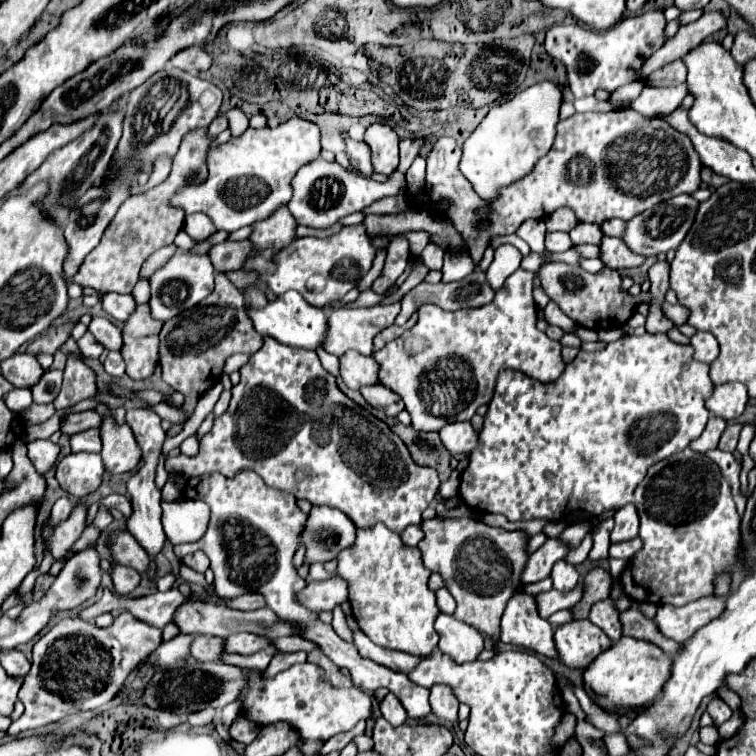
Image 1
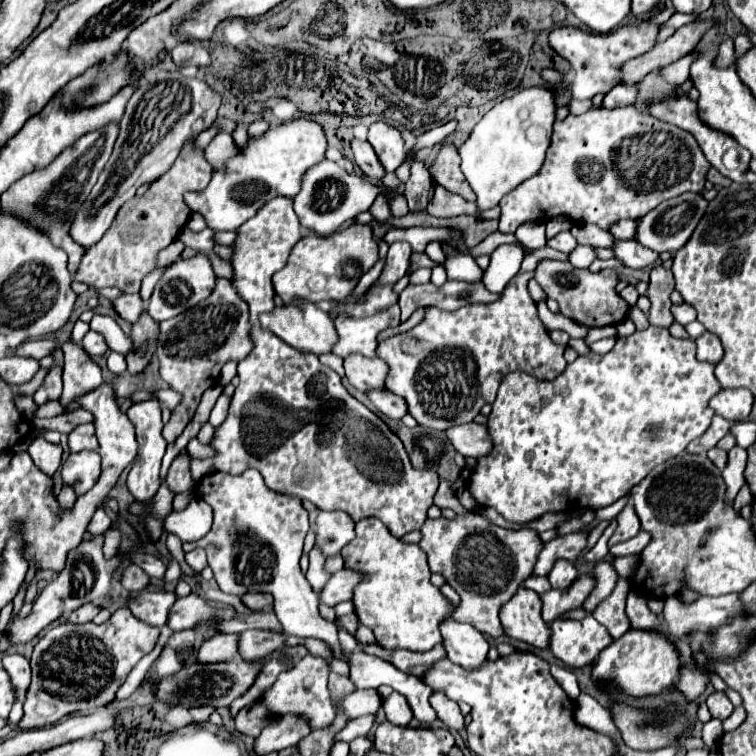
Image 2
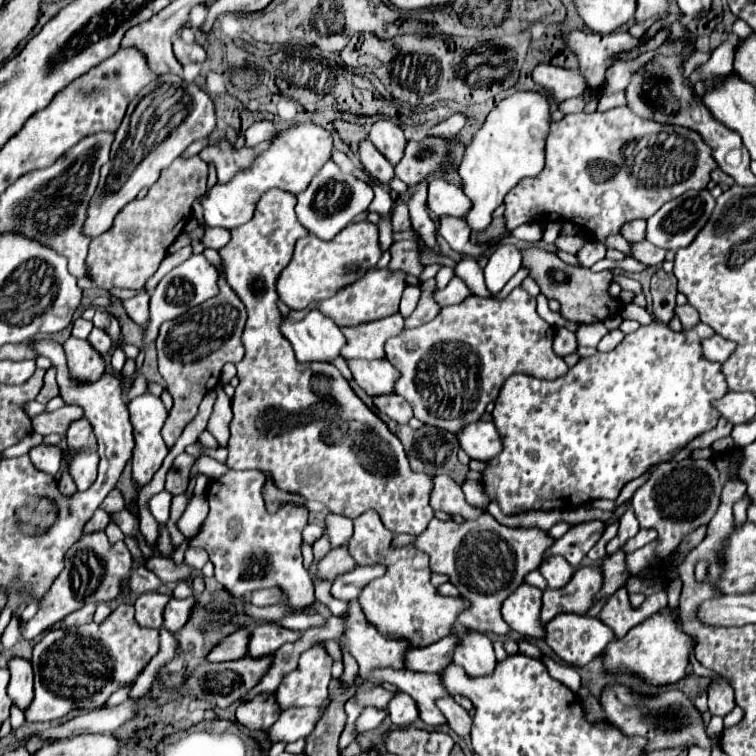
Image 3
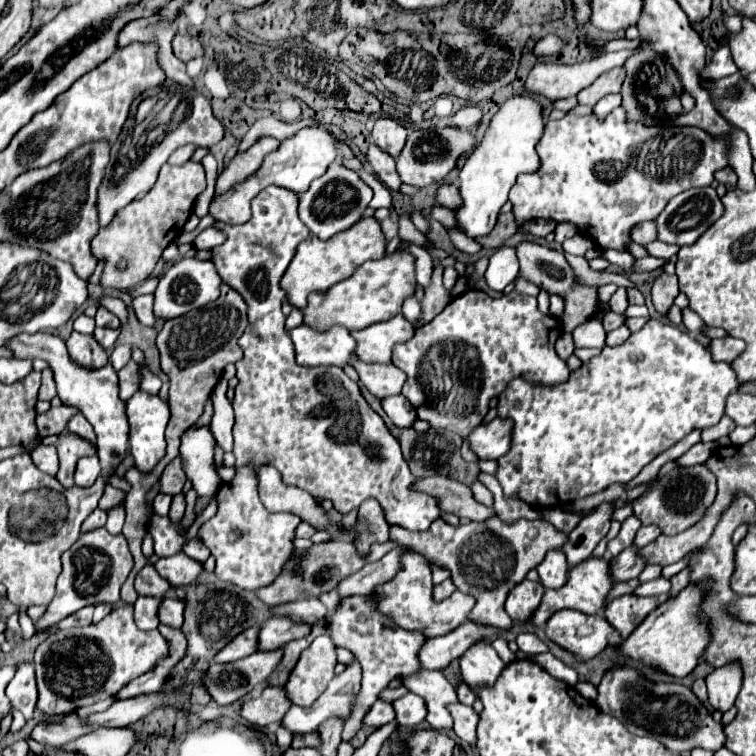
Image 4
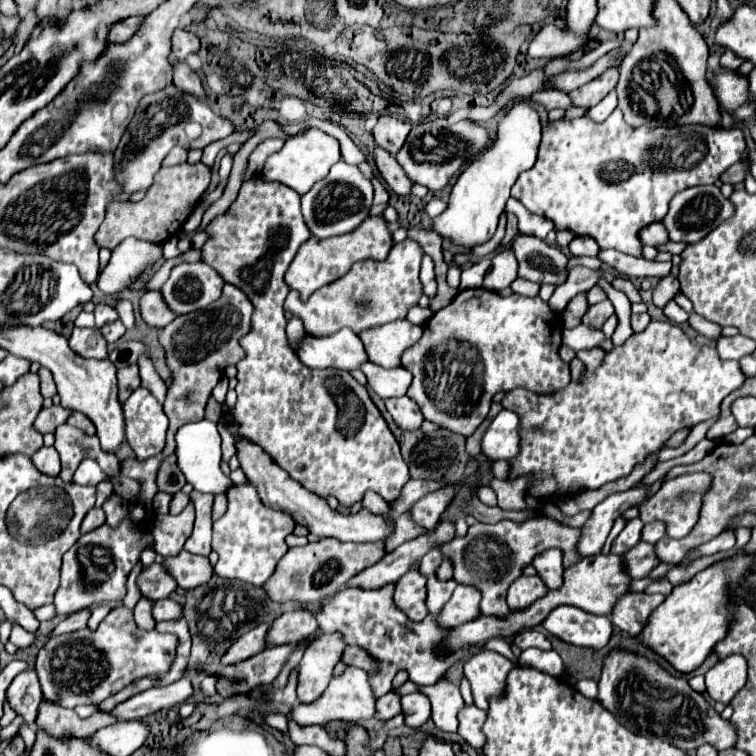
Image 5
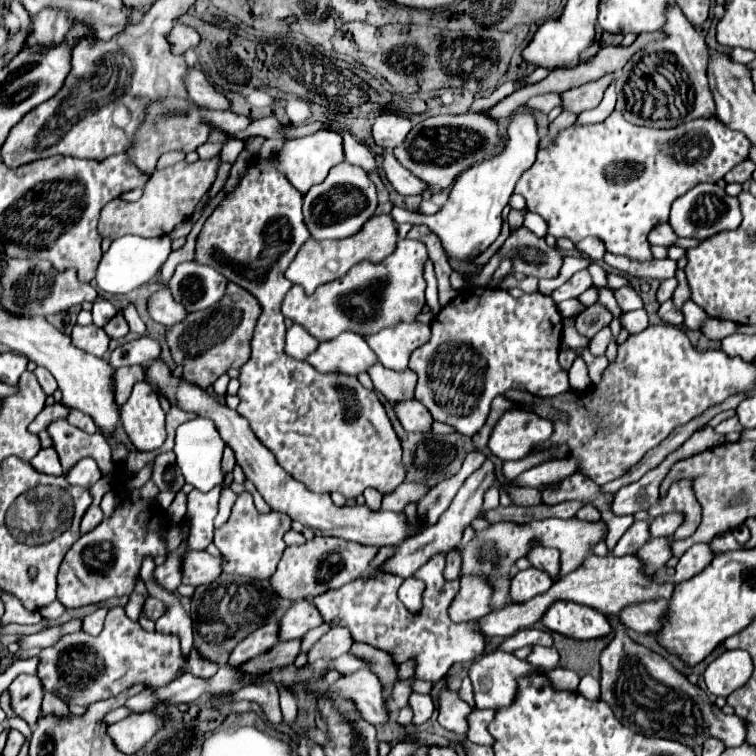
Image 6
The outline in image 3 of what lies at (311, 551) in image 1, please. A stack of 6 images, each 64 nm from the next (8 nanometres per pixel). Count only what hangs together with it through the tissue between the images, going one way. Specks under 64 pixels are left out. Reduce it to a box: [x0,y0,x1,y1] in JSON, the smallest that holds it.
[326,514,352,548]

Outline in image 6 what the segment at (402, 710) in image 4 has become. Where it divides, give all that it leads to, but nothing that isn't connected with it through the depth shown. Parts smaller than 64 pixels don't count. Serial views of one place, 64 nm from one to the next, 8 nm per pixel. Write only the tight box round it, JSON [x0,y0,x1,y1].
[408,694,434,726]

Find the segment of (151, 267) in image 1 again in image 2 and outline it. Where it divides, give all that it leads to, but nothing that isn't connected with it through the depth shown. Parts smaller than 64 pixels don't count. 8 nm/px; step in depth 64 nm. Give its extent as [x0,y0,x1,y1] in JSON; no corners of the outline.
[157,239,185,268]

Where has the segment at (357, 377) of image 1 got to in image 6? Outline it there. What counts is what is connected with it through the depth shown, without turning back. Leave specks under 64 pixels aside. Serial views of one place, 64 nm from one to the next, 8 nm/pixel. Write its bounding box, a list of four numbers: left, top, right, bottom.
[368,364,416,402]

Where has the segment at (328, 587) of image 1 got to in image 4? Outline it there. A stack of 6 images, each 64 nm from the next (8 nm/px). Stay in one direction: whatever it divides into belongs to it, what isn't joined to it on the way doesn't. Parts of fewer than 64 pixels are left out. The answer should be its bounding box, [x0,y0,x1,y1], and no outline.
[338,546,404,598]

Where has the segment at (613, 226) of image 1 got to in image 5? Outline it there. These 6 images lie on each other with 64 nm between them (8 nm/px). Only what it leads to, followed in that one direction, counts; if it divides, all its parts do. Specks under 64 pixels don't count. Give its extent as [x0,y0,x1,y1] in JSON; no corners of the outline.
[638,222,668,246]

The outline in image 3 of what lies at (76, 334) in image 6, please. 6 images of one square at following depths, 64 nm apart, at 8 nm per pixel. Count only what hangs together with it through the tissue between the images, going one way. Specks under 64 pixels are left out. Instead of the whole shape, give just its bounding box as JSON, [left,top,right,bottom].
[62,336,104,382]

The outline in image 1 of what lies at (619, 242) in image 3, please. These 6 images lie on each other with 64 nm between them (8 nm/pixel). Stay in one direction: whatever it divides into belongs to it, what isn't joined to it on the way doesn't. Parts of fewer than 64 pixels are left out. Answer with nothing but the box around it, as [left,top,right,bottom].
[570,222,602,244]

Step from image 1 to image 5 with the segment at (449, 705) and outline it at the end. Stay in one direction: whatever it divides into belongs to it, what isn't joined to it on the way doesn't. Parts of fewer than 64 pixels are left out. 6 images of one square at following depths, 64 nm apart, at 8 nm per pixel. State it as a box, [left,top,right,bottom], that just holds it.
[458,706,484,748]

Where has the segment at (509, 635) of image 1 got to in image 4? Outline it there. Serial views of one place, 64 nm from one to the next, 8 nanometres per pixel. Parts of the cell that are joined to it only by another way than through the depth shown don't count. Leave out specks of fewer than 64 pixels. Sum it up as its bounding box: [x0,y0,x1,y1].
[504,580,544,624]

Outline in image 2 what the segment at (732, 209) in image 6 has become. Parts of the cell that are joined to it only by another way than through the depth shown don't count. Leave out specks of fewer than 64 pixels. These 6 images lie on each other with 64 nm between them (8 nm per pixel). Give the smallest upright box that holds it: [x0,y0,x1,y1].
[634,192,708,254]

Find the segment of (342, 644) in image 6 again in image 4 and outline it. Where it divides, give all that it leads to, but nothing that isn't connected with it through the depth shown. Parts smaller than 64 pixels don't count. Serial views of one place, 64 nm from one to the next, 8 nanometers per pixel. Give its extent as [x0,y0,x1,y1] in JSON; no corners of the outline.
[284,636,336,706]

